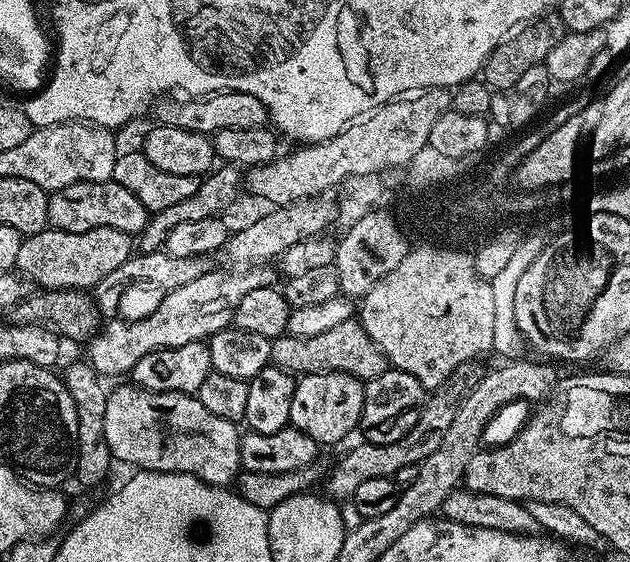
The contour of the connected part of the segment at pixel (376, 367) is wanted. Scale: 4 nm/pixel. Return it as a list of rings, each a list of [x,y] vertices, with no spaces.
[[[352,319],[312,337],[280,335],[271,343],[271,361],[292,375],[348,373],[366,383],[389,368],[387,357],[375,346],[358,320]]]

